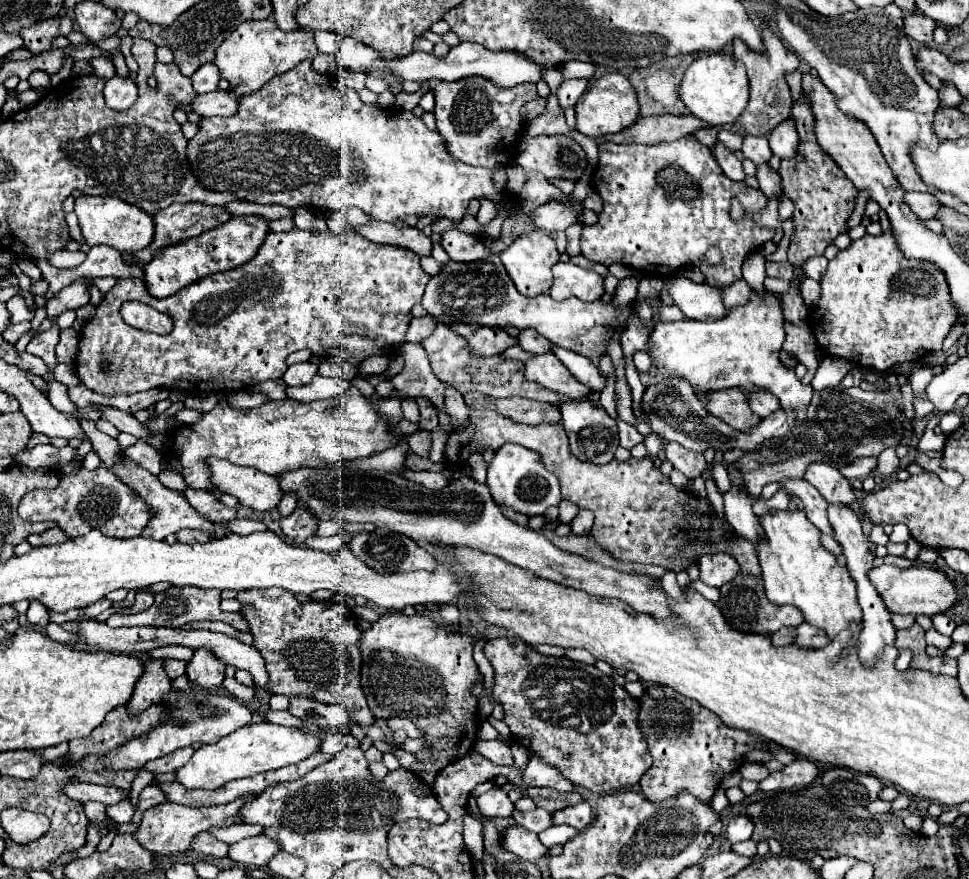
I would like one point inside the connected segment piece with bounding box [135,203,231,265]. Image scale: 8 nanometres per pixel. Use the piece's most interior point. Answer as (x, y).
(181, 221)

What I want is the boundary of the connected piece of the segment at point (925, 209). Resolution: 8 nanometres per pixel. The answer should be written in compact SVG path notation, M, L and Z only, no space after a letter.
M905 193L903 201L919 219L933 219L939 211L939 201L929 193Z

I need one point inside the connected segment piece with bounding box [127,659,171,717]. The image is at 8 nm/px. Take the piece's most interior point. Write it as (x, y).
(154, 684)

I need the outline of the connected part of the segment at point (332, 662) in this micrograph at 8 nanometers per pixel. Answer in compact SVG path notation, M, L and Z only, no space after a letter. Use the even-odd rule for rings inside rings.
M279 587L271 589L249 589L239 591L237 599L241 601L241 613L249 625L249 633L253 635L253 647L263 653L265 669L269 673L269 693L273 695L285 695L285 697L307 697L315 699L319 703L339 703L343 705L351 721L361 727L371 727L375 723L373 713L367 707L367 699L361 689L361 653L357 649L357 643L361 639L361 631L357 627L357 619L341 603L335 601L309 601L299 603L293 593L287 593Z

